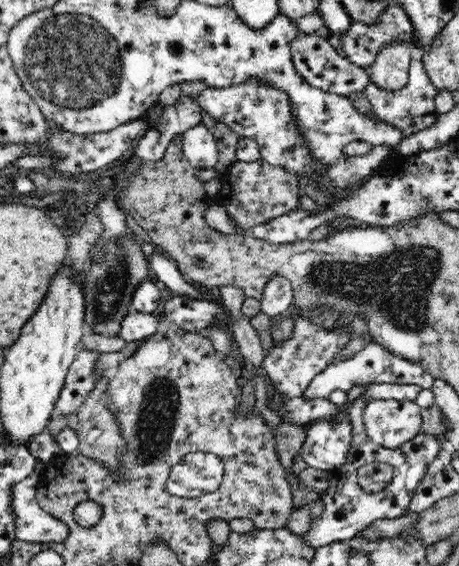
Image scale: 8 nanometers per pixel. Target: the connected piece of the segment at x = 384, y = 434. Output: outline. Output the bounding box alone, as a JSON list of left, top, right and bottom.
[362,399,422,447]

